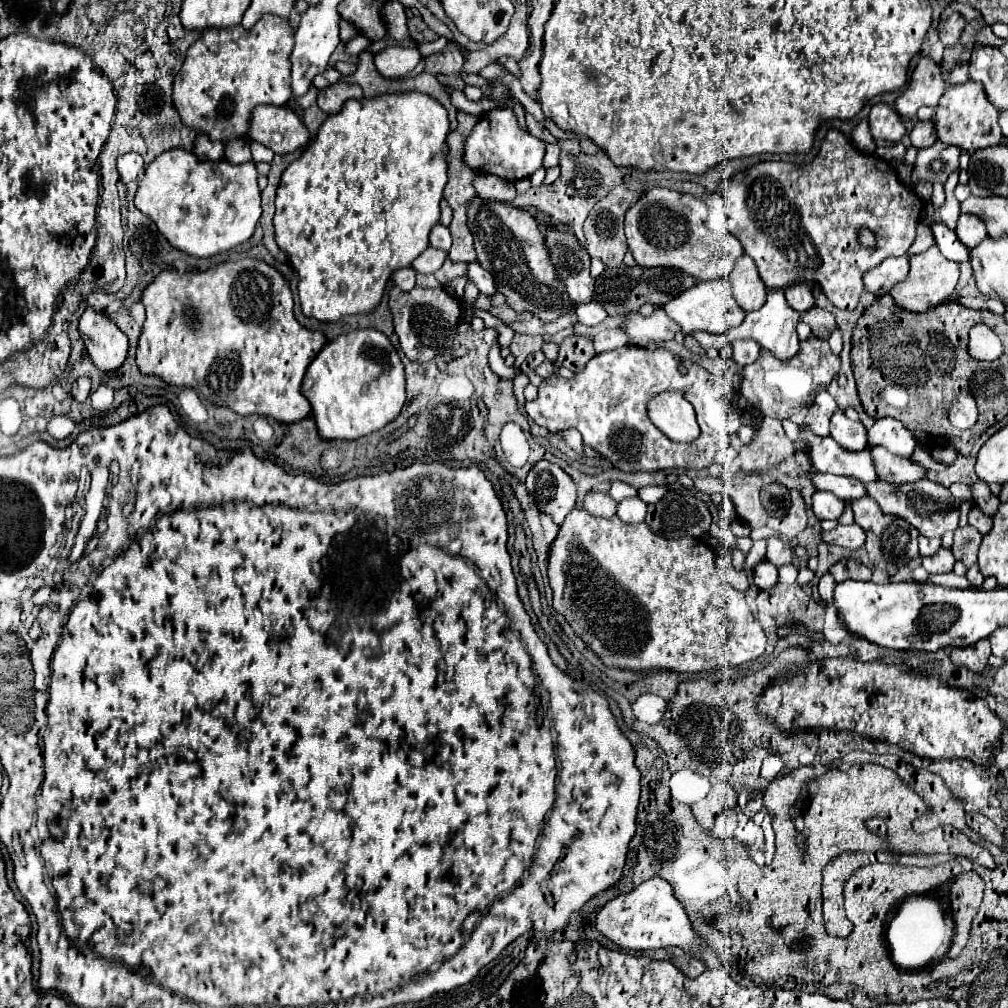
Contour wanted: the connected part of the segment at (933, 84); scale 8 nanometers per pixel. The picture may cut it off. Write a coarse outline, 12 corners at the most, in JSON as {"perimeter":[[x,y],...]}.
{"perimeter":[[922,57],[894,111],[914,119],[944,93],[940,65]]}

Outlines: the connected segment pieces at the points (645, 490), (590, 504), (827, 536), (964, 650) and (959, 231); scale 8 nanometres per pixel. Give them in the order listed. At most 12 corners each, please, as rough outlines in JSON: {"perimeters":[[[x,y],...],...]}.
{"perimeters":[[[642,487],[638,497],[644,503],[658,503],[662,487]],[[590,491],[584,509],[598,517],[616,515],[618,503],[606,493]],[[856,523],[822,533],[822,541],[860,549],[866,535]],[[988,639],[974,647],[954,647],[950,659],[974,673],[984,673],[990,657]],[[960,213],[956,235],[968,249],[988,233],[976,215]]]}

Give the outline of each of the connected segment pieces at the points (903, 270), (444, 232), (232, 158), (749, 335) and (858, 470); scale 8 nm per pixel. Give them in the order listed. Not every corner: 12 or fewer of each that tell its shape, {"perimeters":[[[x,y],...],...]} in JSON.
{"perimeters":[[[908,257],[866,271],[866,291],[882,297],[908,275]],[[436,223],[430,231],[430,245],[448,253],[448,227]],[[250,139],[226,141],[226,159],[246,163],[250,155]],[[768,291],[762,309],[724,335],[696,333],[712,349],[754,339],[778,359],[798,351],[794,311],[784,291]],[[800,425],[804,453],[818,473],[876,481],[870,451],[846,451]]]}

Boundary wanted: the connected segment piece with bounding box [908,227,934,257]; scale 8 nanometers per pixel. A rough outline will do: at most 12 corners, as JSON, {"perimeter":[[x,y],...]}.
{"perimeter":[[920,227],[908,255],[918,255],[934,245],[930,227]]}

